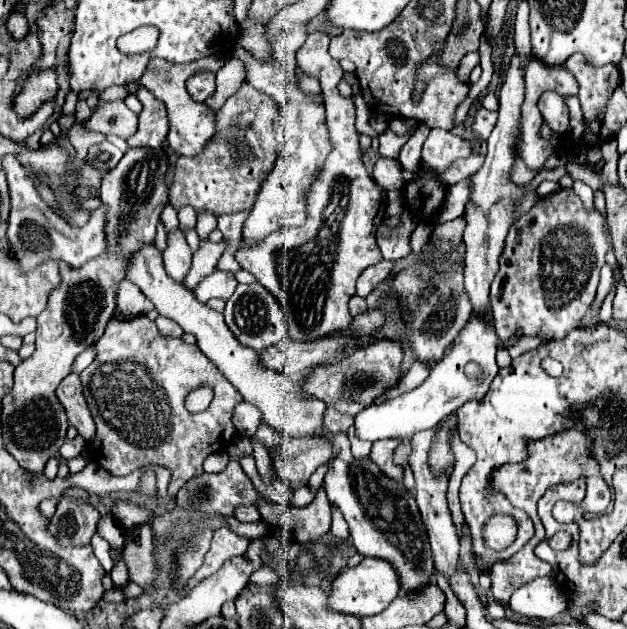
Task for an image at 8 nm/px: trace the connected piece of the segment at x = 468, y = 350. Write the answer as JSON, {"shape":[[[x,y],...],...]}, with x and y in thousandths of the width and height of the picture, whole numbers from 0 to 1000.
{"shape":[[[754,496],[742,521],[726,537],[719,556],[697,576],[684,601],[662,620],[604,645],[589,645],[566,661],[569,693],[589,703],[611,696],[652,696],[656,690],[694,680],[713,661],[726,658],[742,639],[767,636],[796,590],[791,576],[796,537],[774,499]]]}

